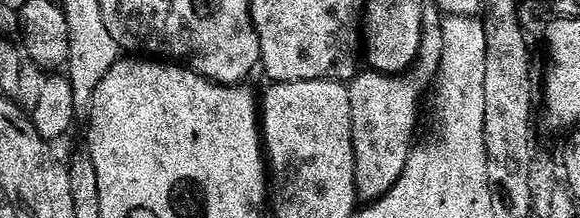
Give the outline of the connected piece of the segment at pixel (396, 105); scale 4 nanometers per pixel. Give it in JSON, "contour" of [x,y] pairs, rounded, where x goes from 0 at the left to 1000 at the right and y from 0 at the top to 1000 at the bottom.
{"contour":[[[757,110],[729,142],[729,216],[721,294],[700,349],[621,330],[605,362],[602,408],[612,569],[612,839],[626,917],[662,908],[698,789],[712,702],[716,592],[722,578],[722,482],[729,427],[752,372],[759,330],[767,165]]]}

